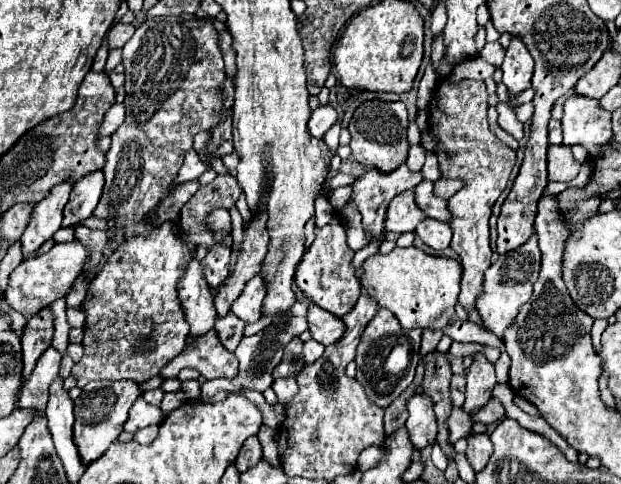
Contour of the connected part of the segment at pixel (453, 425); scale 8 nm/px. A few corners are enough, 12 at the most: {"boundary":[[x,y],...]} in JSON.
{"boundary":[[454,407],[448,417],[450,441],[472,435],[474,421]]}

